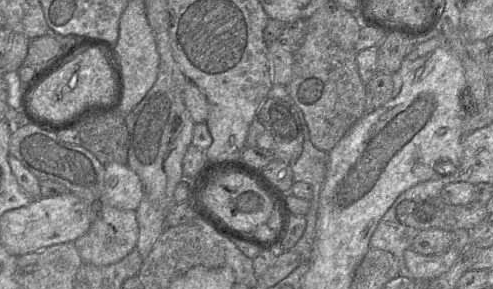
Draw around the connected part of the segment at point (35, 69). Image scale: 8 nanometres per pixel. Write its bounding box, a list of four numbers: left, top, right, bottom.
[17,32,82,92]

